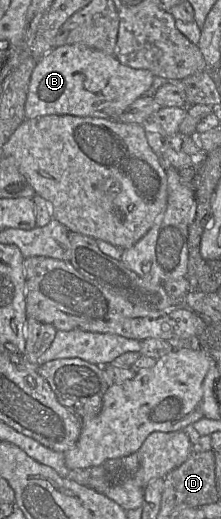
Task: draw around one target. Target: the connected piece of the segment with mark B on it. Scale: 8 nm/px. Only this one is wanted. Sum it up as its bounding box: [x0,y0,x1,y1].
[25,44,155,120]

